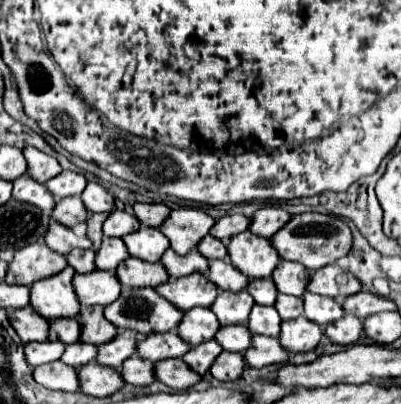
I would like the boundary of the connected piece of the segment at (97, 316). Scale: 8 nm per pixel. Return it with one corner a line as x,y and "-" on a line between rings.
101,305
83,309
77,321
81,323
81,341
85,343
105,345
105,341
111,341
117,335
115,325
109,325
109,321
105,321

